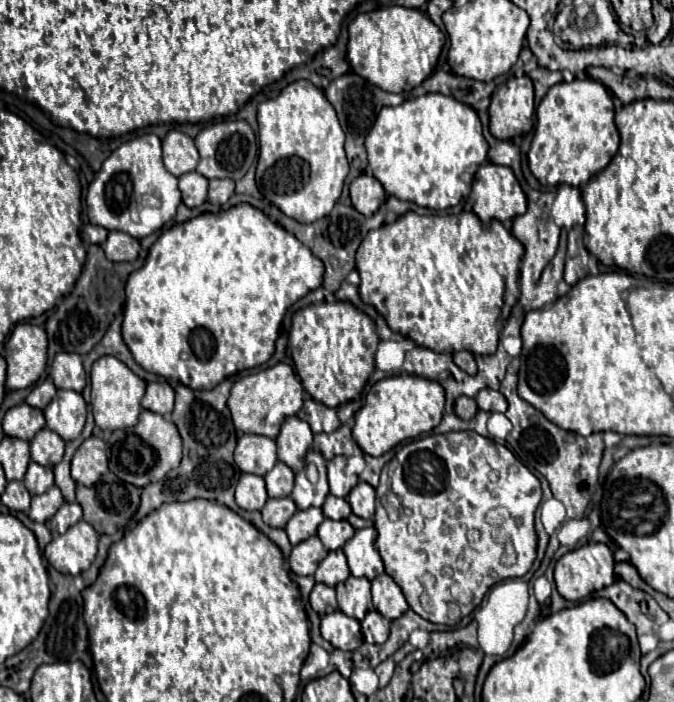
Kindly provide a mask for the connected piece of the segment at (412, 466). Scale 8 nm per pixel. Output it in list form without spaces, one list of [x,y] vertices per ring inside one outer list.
[[[449,432],[449,434],[435,434],[435,436],[423,436],[417,440],[411,440],[407,444],[403,444],[395,458],[389,460],[381,472],[381,482],[377,486],[377,512],[375,512],[375,528],[377,528],[377,540],[375,546],[385,562],[385,572],[401,586],[407,604],[411,610],[415,610],[419,616],[423,616],[429,622],[437,622],[437,624],[445,624],[445,626],[455,626],[461,618],[469,616],[479,602],[483,600],[485,592],[505,580],[505,578],[513,578],[513,576],[523,576],[527,574],[527,570],[531,568],[533,560],[535,560],[535,550],[537,550],[537,534],[535,534],[535,526],[533,526],[533,518],[535,518],[535,510],[541,502],[541,484],[537,480],[535,474],[531,474],[527,470],[527,466],[523,466],[511,450],[507,450],[503,444],[495,444],[485,436],[479,436],[477,432]]]

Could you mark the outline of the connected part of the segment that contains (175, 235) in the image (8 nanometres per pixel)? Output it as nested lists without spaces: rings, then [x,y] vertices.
[[[237,204],[229,210],[223,210],[221,214],[199,214],[187,222],[175,224],[169,230],[165,230],[157,242],[151,246],[145,264],[129,274],[129,280],[125,284],[125,318],[123,318],[123,338],[129,346],[133,358],[141,368],[147,372],[165,376],[165,378],[177,378],[181,384],[197,390],[197,388],[215,388],[221,380],[241,372],[255,368],[271,358],[275,352],[275,340],[279,336],[281,320],[291,304],[295,304],[299,298],[303,298],[309,290],[315,290],[321,284],[323,276],[323,264],[317,260],[305,244],[301,244],[291,232],[287,232],[283,226],[271,222],[259,208],[253,208],[251,204]]]

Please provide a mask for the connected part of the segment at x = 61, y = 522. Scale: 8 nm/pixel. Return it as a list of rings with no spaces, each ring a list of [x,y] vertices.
[[[65,502],[57,510],[57,514],[49,520],[49,528],[55,530],[55,532],[59,532],[59,534],[63,534],[69,526],[73,526],[75,522],[79,522],[81,518],[83,518],[81,506],[77,502]]]

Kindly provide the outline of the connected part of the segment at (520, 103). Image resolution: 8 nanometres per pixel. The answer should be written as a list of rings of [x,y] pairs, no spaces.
[[[513,76],[491,96],[489,130],[499,140],[511,140],[533,130],[535,100],[529,76]]]

